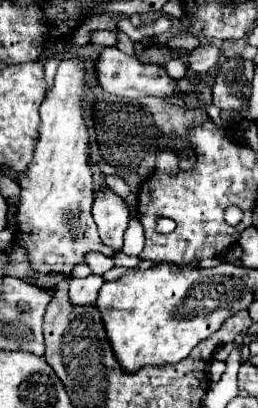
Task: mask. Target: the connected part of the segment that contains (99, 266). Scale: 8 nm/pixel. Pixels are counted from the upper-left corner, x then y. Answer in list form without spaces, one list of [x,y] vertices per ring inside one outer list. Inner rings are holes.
[[[88,252],[88,254],[86,254],[86,264],[88,264],[90,270],[96,272],[96,274],[104,274],[104,272],[108,272],[110,268],[114,268],[112,258],[110,258],[110,256],[104,256],[102,252]]]

